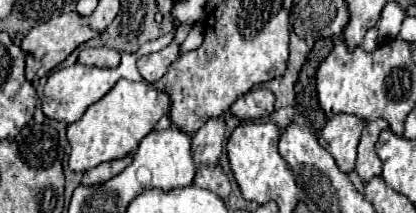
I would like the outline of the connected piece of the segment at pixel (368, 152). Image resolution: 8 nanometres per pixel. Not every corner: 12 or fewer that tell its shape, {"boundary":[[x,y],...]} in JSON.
{"boundary":[[383,119],[367,123],[357,147],[355,171],[363,183],[381,173],[375,153]]}

